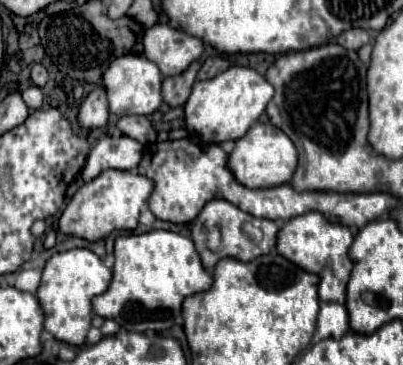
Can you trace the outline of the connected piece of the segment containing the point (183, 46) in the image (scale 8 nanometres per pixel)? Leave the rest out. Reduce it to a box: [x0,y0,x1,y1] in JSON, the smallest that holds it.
[143,23,203,75]

